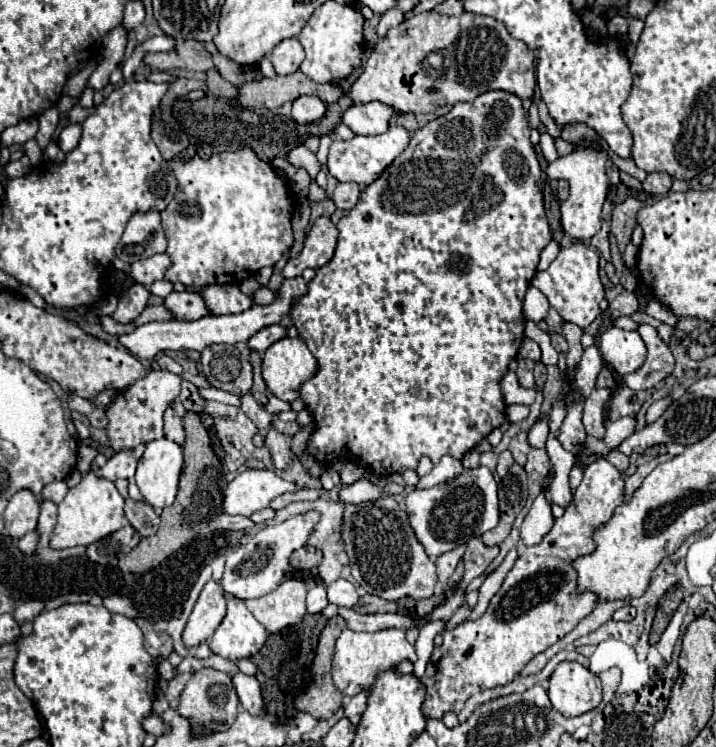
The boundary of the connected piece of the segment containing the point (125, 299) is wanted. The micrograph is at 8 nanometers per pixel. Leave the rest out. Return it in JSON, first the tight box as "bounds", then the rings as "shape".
{"bounds":[111,285,149,323],"shape":[[[133,285],[127,293],[121,295],[119,307],[115,309],[115,313],[111,317],[117,323],[131,323],[131,321],[135,321],[143,313],[143,309],[147,305],[147,297],[149,297],[149,291],[143,285]]]}

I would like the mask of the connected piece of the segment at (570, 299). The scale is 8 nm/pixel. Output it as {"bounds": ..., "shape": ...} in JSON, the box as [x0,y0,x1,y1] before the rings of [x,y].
{"bounds":[531,243,605,329],"shape":[[[587,243],[563,247],[549,269],[539,271],[533,277],[531,285],[535,285],[549,299],[551,307],[555,307],[565,321],[571,321],[581,329],[587,329],[601,313],[599,303],[605,299],[605,287],[599,279],[599,255],[591,251]]]}

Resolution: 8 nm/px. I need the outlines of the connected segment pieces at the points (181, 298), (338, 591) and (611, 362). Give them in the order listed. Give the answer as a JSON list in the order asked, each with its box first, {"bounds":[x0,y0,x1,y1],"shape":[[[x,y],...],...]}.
[{"bounds":[163,291,211,321],"shape":[[[172,291],[165,297],[163,305],[169,311],[173,311],[173,315],[179,321],[195,321],[195,319],[211,315],[211,311],[207,309],[207,303],[205,303],[203,295],[201,293],[193,293],[193,291]]]},{"bounds":[327,579,359,607],"shape":[[[337,579],[331,585],[327,585],[327,597],[329,597],[329,603],[333,603],[333,605],[353,607],[359,599],[359,593],[355,591],[355,587],[349,581]]]},{"bounds":[599,327,647,377],"shape":[[[609,327],[601,333],[599,351],[605,363],[621,377],[637,371],[647,355],[641,335],[635,331],[623,331],[619,327]]]}]

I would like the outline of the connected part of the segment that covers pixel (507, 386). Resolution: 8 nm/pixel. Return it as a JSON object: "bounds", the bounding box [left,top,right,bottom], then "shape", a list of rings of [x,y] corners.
{"bounds":[501,371,535,405],"shape":[[[507,371],[503,381],[501,381],[501,391],[503,391],[503,397],[505,397],[505,403],[511,405],[511,403],[523,403],[523,405],[531,405],[533,399],[535,399],[535,393],[529,391],[529,389],[523,389],[519,383],[517,383],[517,375],[515,371]]]}

